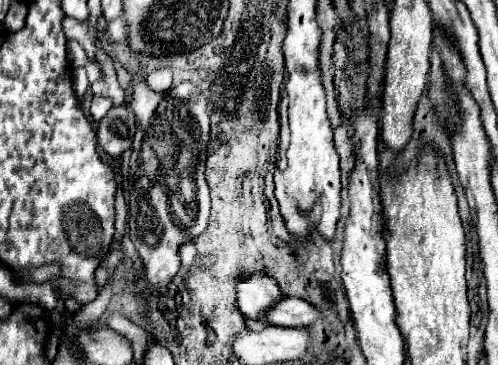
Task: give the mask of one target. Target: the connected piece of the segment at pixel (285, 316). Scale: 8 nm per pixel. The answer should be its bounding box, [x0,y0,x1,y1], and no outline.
[260,297,320,327]

